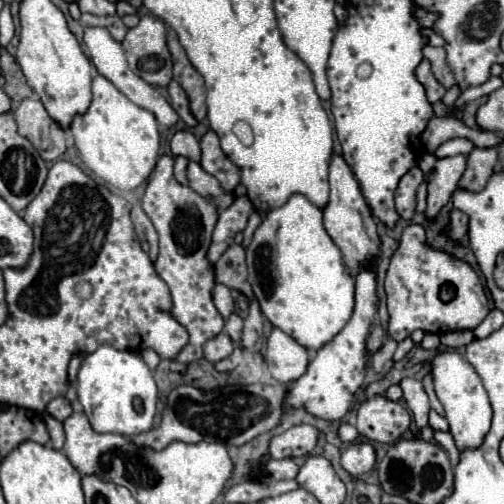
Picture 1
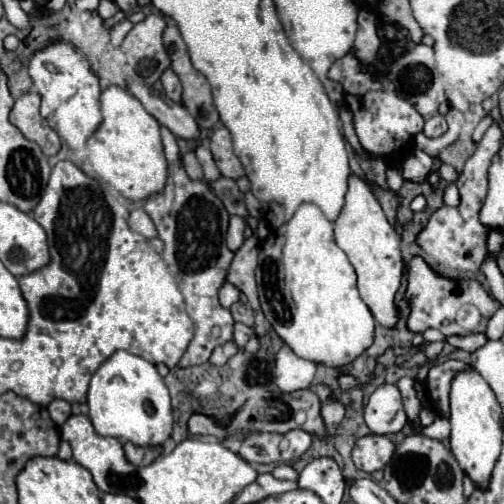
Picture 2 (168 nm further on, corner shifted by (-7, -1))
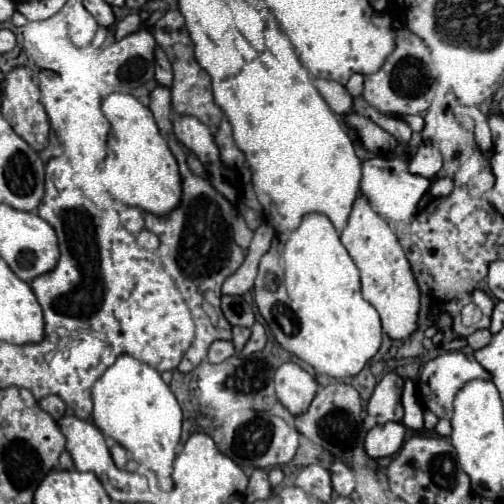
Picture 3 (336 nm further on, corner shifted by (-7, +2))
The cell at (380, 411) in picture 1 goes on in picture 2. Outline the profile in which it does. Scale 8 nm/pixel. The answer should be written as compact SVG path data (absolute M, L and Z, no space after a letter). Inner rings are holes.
M384 383L370 395L364 407L364 419L376 435L394 435L408 423L396 385Z

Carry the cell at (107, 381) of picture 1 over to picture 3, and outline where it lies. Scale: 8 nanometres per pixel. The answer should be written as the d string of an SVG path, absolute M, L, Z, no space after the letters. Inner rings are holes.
M122 354L94 384L92 400L92 422L98 430L124 446L138 464L152 470L158 476L160 490L172 490L172 464L182 434L182 408L170 386L160 378L160 372L128 354Z

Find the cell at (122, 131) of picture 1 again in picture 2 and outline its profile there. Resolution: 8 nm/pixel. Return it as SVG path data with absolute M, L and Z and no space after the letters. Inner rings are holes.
M110 85L100 95L102 123L88 139L88 159L100 179L110 183L128 199L146 199L166 185L166 157L160 141L158 121L146 113L142 103L122 87Z

